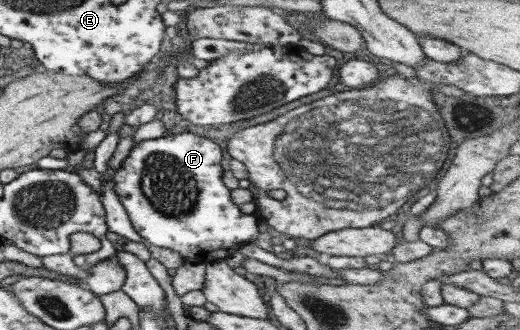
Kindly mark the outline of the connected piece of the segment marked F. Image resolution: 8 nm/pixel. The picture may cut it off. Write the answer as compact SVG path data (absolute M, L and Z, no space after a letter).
M191 132L135 143L123 165L114 174L113 188L135 232L144 242L177 251L185 262L209 265L231 256L241 244L255 239L259 233L258 219L253 214L245 215L240 211L241 207L231 200L231 191L223 183L221 161L225 157L225 151L213 140Z

